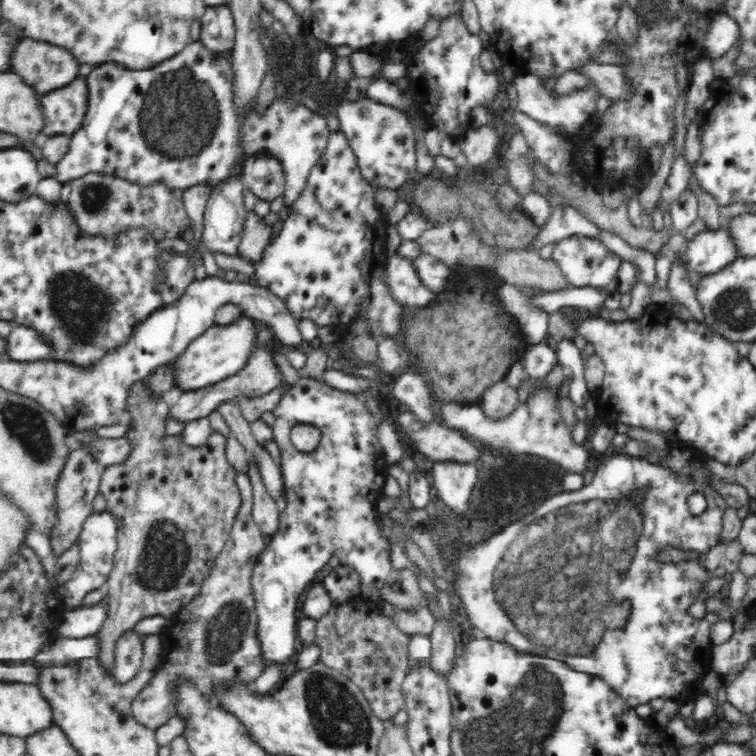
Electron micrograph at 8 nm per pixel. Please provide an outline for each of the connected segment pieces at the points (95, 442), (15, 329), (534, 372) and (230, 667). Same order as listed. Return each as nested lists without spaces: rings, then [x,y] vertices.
[[[94,434],[80,441],[80,444],[92,447],[95,458],[104,467],[124,462],[132,452],[130,441],[126,437],[103,438]]]
[[[13,324],[10,334],[6,337],[4,358],[22,362],[51,359],[51,348],[32,328]]]
[[[545,342],[526,346],[521,360],[525,374],[530,378],[556,375],[556,366],[559,365],[557,353]]]
[[[236,471],[233,482],[237,488],[237,494],[240,494],[241,502],[232,524],[229,540],[226,541],[224,548],[216,557],[211,574],[204,580],[198,598],[180,610],[175,618],[169,620],[167,626],[160,630],[159,635],[162,642],[160,668],[131,702],[133,717],[140,724],[153,730],[166,724],[176,714],[175,694],[173,694],[173,682],[176,679],[180,677],[190,679],[203,693],[203,696],[206,696],[208,700],[214,700],[212,691],[210,691],[214,681],[252,681],[254,683],[264,670],[260,639],[257,637],[257,612],[251,578],[257,556],[266,548],[272,536],[264,535],[253,519],[253,490],[249,477],[243,472]]]

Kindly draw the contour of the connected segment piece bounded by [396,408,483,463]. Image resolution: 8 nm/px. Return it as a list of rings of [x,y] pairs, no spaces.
[[[402,408],[396,420],[402,432],[409,435],[420,453],[432,461],[456,461],[461,463],[480,461],[482,451],[469,437],[464,437],[461,432],[450,429],[443,424],[434,422],[424,426],[412,412]]]

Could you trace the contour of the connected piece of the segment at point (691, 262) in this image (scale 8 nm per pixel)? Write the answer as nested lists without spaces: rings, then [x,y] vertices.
[[[726,228],[699,232],[687,242],[687,266],[701,275],[709,275],[738,258],[732,235]]]

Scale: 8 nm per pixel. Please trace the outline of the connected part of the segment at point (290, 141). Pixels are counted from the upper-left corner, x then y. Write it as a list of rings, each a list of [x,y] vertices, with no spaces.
[[[192,41],[182,52],[160,61],[152,70],[126,70],[116,63],[97,65],[85,77],[87,104],[84,120],[81,121],[80,128],[71,134],[68,152],[55,164],[56,173],[53,178],[66,183],[98,172],[141,186],[164,181],[173,190],[186,190],[200,184],[212,188],[232,174],[232,166],[240,160],[240,156],[256,158],[260,154],[268,154],[271,158],[276,158],[283,168],[285,206],[291,207],[307,187],[308,177],[315,164],[326,152],[330,134],[326,118],[314,114],[308,107],[302,106],[301,102],[292,108],[294,102],[288,98],[278,98],[264,116],[250,112],[246,120],[238,118],[233,101],[232,51],[217,56],[202,42]]]

